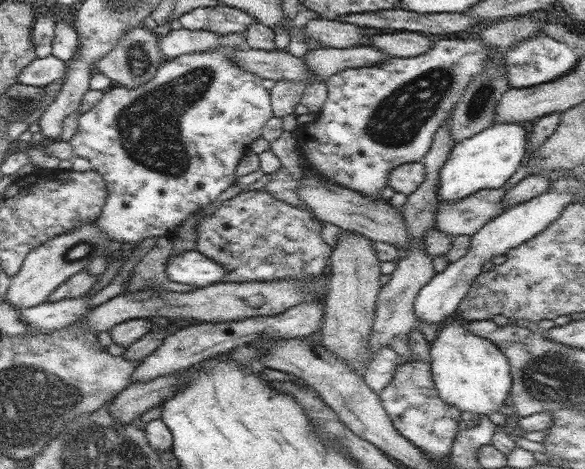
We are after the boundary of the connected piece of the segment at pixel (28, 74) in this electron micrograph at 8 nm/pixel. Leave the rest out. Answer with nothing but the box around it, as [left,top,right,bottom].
[16,54,65,87]

